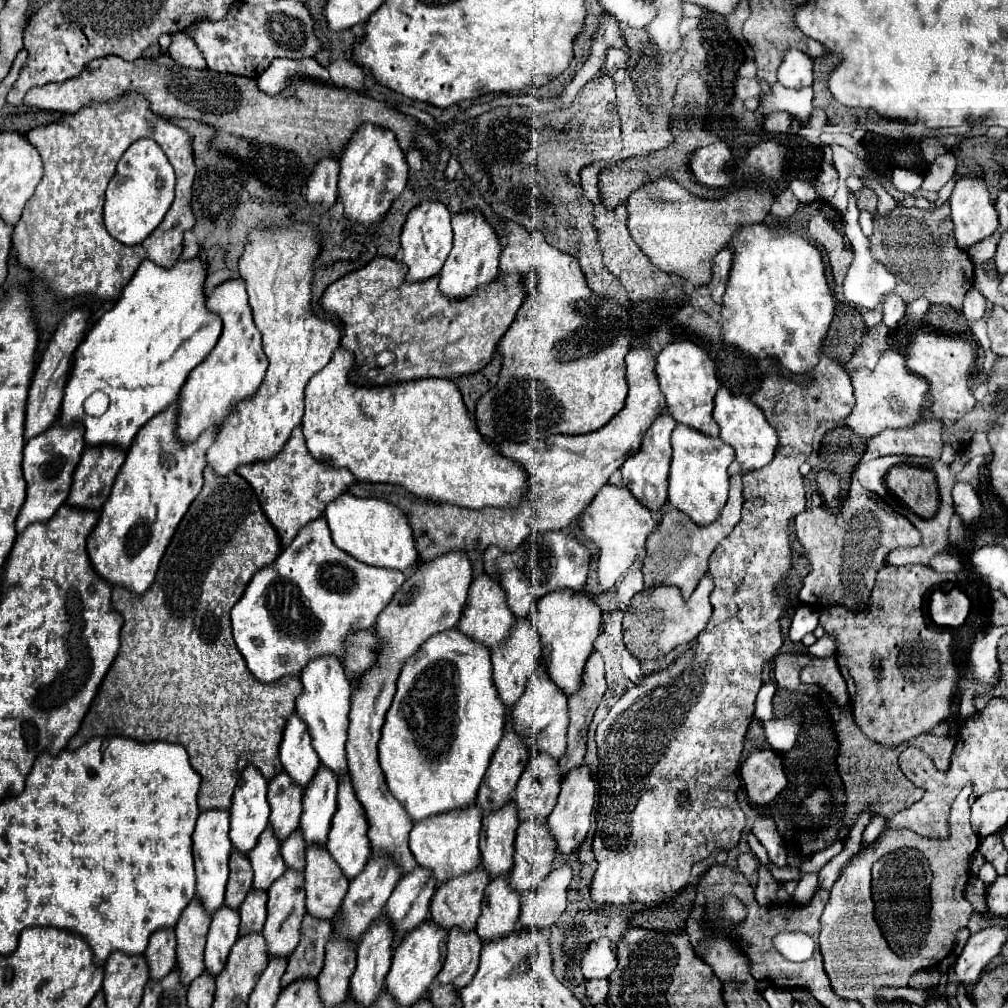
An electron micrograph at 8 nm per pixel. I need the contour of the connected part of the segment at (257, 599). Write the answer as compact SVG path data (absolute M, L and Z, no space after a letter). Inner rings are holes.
M324 517L310 521L300 529L296 539L280 551L276 561L260 569L248 583L240 601L232 607L234 641L252 671L262 683L274 683L284 675L300 675L304 665L322 655L344 657L344 635L354 629L368 629L376 623L378 613L392 601L394 593L404 583L404 573L394 569L372 567L356 561L352 555L338 549L330 539L330 529Z

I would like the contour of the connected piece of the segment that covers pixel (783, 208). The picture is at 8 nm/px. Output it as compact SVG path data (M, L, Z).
M784 189L782 193L776 195L776 201L774 201L770 213L778 219L790 219L792 213L796 211L796 207L798 207L798 199L794 197L794 193L790 189Z

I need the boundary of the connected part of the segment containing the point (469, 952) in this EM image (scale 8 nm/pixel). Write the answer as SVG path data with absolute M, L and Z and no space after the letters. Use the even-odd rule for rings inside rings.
M450 929L448 955L436 979L442 985L454 983L456 989L466 987L478 969L480 949L482 949L482 941L476 931L466 933L464 929Z

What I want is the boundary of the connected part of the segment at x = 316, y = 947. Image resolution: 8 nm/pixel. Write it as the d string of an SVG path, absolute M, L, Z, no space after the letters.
M310 913L304 915L300 931L302 937L298 949L294 949L294 953L288 957L288 969L282 977L282 987L286 987L298 977L316 977L322 971L324 947L330 937L330 931L330 921L318 921L316 917L310 917Z

